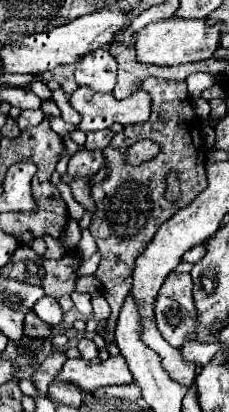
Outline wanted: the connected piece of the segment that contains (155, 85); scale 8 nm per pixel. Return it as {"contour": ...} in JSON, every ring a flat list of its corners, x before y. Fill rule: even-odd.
{"contour":[[149,77,143,81,141,89,145,89,153,97,151,117,145,123,127,125,123,133,117,133,113,137,109,147,103,149,105,167,111,169,105,181,93,185,91,189,93,199,97,203,97,211,91,219,89,231,97,243,97,249,101,251,101,263,95,277,101,281,105,299,111,305,111,317,109,317,111,341,115,337,117,315,121,311,123,299,131,291,131,283,133,283,131,273,135,267,135,259,151,243,161,223,165,223,165,219,171,219,179,209,189,205,205,189,207,183,205,177,207,151,203,145,203,123,193,111,191,97,187,93,187,83],[141,139,157,141,161,145,161,153,149,163,143,163,137,169,133,169,125,163,125,149],[172,170,177,173,181,191,180,198,175,202,165,199,165,179]]}

